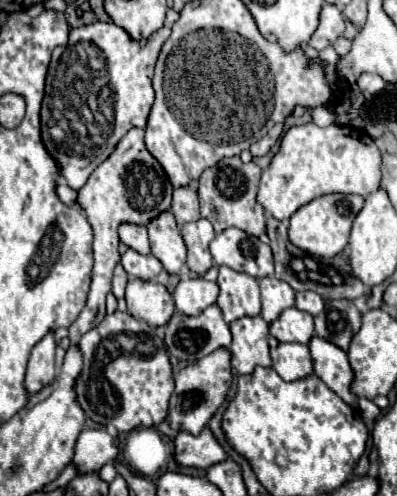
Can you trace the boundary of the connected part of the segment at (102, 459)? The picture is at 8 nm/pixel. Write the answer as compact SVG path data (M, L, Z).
M86 428L86 430L78 436L72 464L76 466L78 474L90 474L90 472L98 472L104 464L108 464L108 462L114 460L116 456L118 456L118 438L116 438L116 436L110 436L104 428Z

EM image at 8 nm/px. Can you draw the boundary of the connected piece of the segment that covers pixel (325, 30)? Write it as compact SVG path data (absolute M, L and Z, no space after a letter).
M324 4L322 12L320 12L320 26L312 34L308 46L312 46L314 50L324 50L326 46L332 46L336 42L336 38L340 38L342 34L344 34L342 12L332 4Z

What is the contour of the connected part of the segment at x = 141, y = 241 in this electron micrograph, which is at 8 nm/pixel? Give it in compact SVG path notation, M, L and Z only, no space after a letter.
M122 222L122 224L118 226L118 232L120 232L120 240L122 240L128 248L134 248L134 250L140 252L140 254L150 254L146 226Z

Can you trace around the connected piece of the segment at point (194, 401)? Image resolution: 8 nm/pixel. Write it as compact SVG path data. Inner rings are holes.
M220 348L208 356L204 356L200 362L192 366L178 366L174 370L174 394L170 398L168 406L168 422L170 428L176 432L188 432L192 436L200 434L200 430L208 424L208 420L214 416L214 412L220 408L220 404L226 398L226 392L232 382L232 368L230 368L230 354L226 348Z

